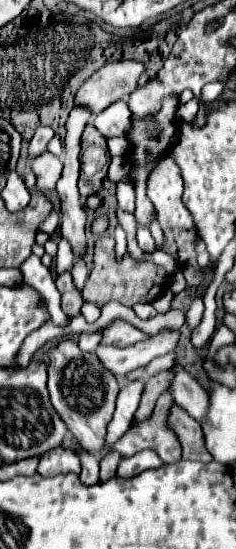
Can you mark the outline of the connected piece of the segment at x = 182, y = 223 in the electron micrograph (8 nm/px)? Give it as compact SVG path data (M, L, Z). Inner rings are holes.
M165 156L159 161L157 166L153 169L147 181L147 196L158 213L158 223L164 229L166 235L166 243L164 243L164 251L170 253L178 265L182 265L182 261L190 261L190 255L196 253L194 251L194 241L198 239L198 231L192 219L192 213L184 207L182 203L182 194L184 190L183 179L180 174L179 167L174 160ZM186 253L186 255L184 255Z

